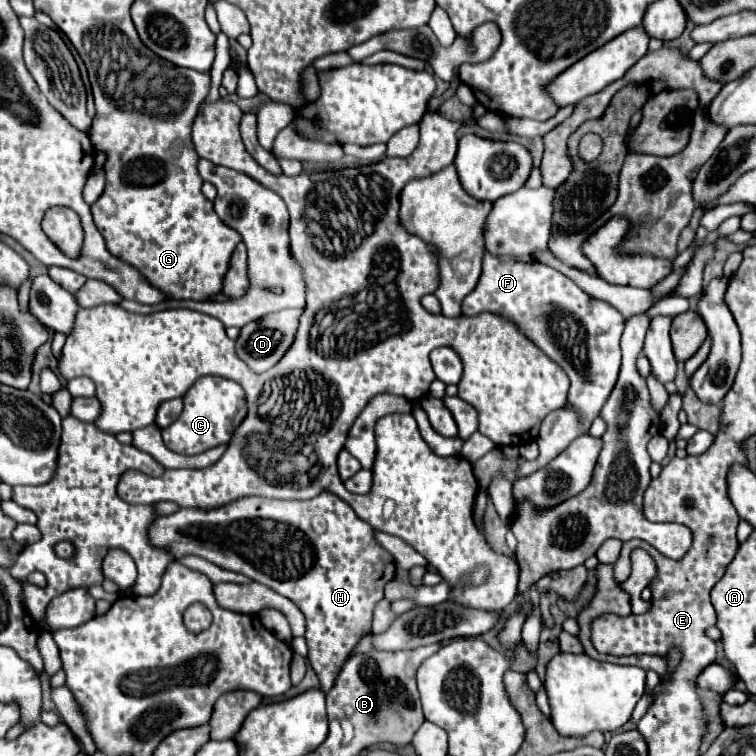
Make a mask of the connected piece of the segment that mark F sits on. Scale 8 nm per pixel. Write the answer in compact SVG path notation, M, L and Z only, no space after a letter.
M488 250L482 258L482 274L476 288L462 300L464 316L492 312L516 324L548 358L552 358L570 378L568 406L554 410L542 422L538 434L540 456L534 462L522 462L518 476L528 476L546 466L574 438L588 432L592 420L600 414L612 392L620 370L620 336L624 316L604 300L596 300L580 290L568 276L536 260L516 260L494 256Z

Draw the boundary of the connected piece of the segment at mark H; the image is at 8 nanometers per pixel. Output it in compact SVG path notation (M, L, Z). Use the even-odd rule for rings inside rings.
M322 492L310 500L272 500L262 496L244 496L232 500L218 508L182 508L172 516L160 516L150 526L152 544L166 548L174 558L196 554L206 558L220 568L234 570L250 576L254 582L266 584L278 594L290 598L306 616L306 642L308 642L308 660L318 674L320 690L328 692L340 670L340 664L348 658L352 648L360 638L370 630L372 610L378 600L384 598L384 586L394 578L396 564L394 558L376 544L372 526L356 516L356 512L336 494ZM270 520L274 520L274 532L270 538ZM288 530L300 534L302 544L292 548L288 544Z

